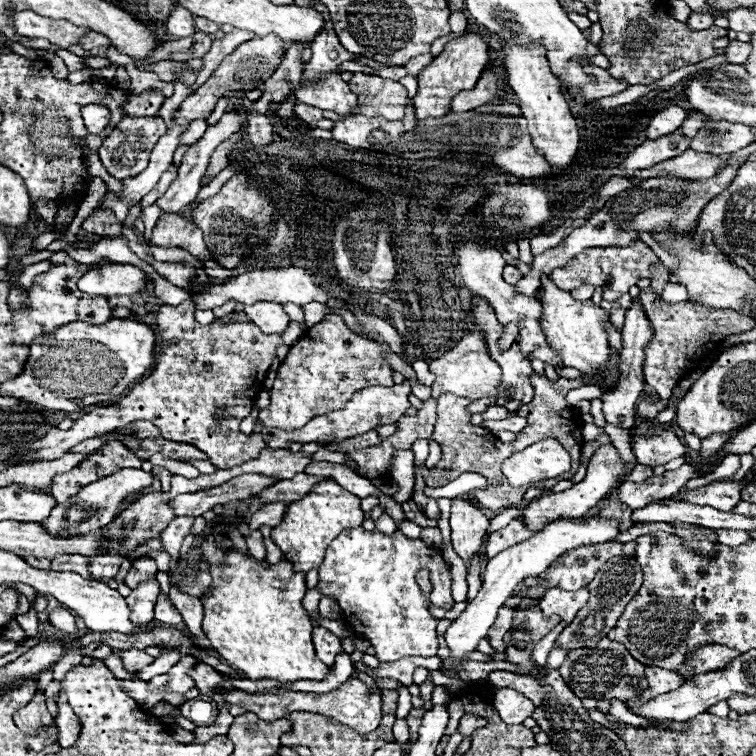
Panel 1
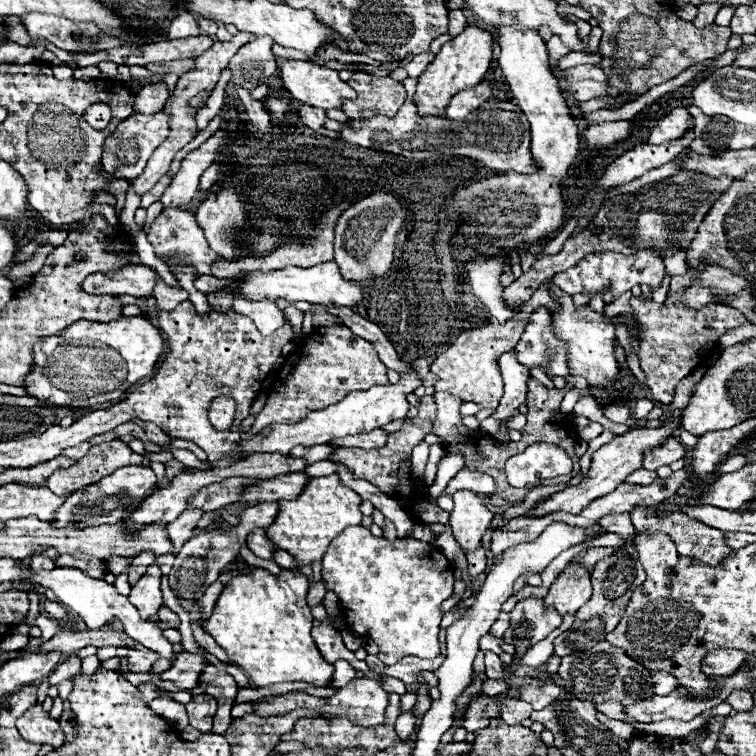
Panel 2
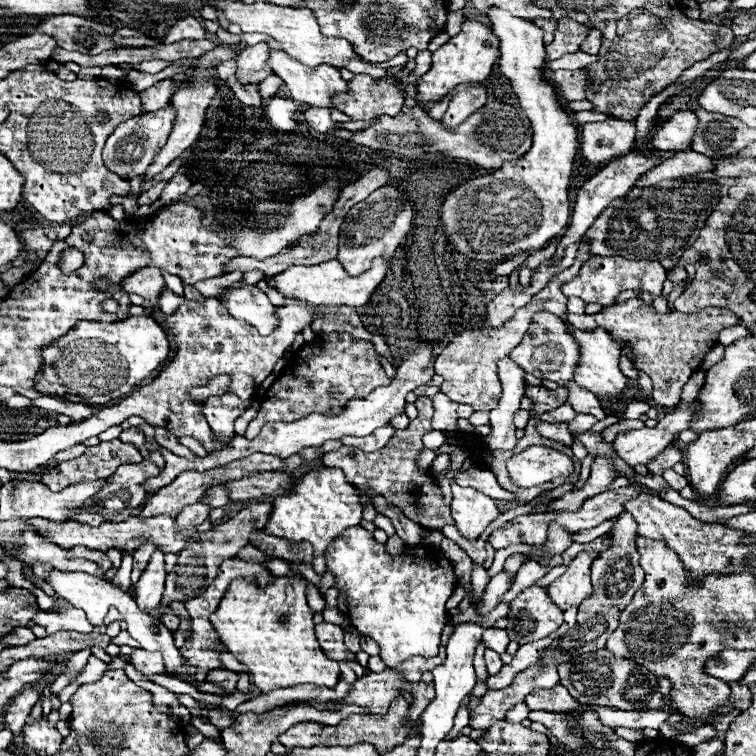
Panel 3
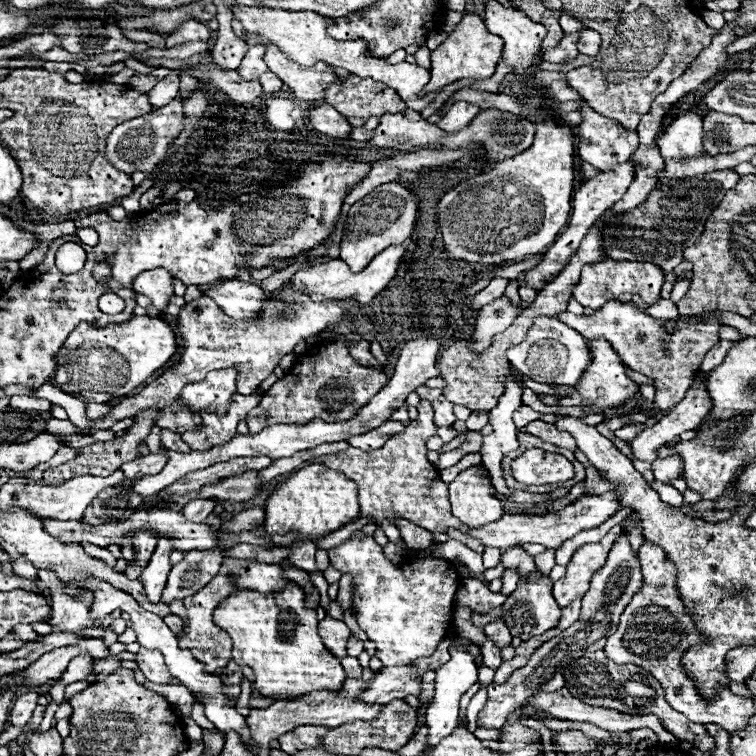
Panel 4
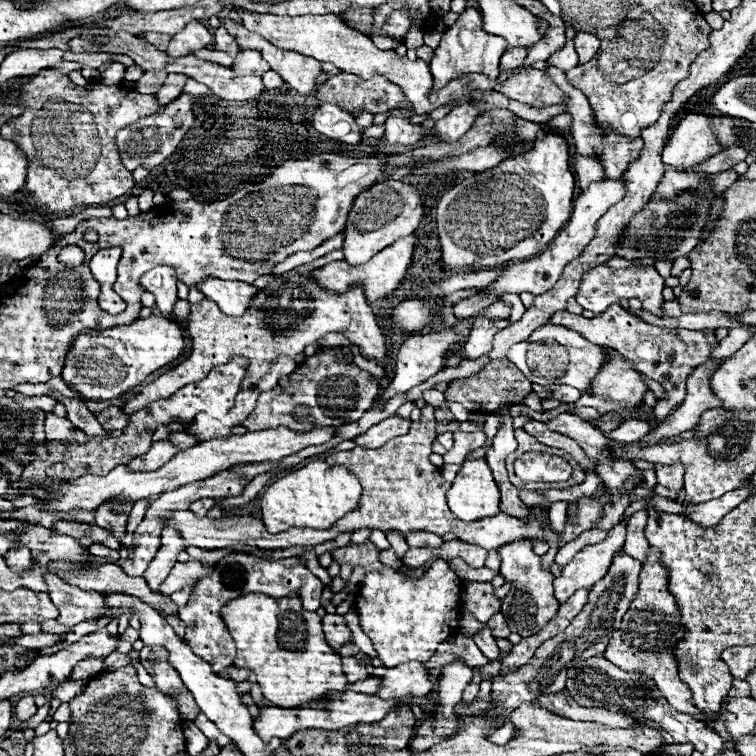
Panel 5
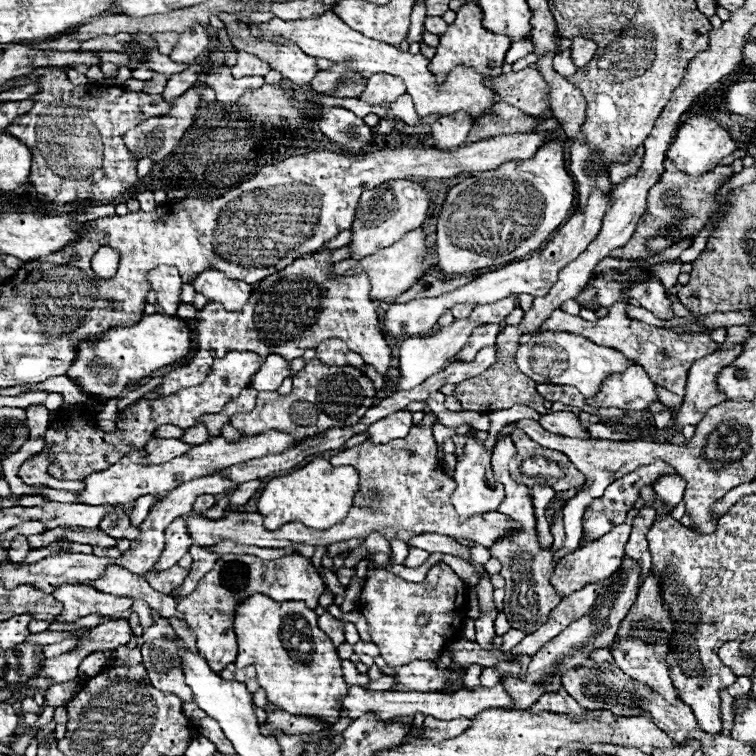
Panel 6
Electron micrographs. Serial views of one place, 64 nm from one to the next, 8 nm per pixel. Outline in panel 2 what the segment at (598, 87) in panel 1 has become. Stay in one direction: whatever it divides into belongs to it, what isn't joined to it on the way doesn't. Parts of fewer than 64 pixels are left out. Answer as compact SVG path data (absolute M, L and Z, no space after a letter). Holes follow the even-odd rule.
M576 66L576 68L568 68L564 72L556 72L558 78L564 78L566 86L568 86L568 96L584 102L584 100L592 100L598 96L604 96L608 92L608 78L606 74L598 68L598 66Z

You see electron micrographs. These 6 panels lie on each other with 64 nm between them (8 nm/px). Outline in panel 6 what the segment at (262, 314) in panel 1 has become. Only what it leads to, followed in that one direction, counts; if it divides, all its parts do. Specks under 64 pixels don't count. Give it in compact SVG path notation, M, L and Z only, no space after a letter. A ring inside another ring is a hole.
M204 270L194 278L192 286L198 294L206 296L206 300L220 302L226 306L226 310L232 312L240 310L252 292L250 284L242 280L232 280L220 270Z

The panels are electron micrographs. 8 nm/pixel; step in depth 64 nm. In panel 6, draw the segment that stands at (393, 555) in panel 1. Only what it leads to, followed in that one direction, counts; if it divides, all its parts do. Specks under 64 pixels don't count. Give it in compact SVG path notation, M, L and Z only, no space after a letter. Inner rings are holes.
M444 562L434 564L424 582L408 582L388 570L372 572L366 578L360 610L366 616L372 632L374 644L380 646L382 658L388 666L398 668L412 660L436 660L446 642L450 642L460 630L466 614L468 588ZM428 586L438 586L438 590L428 590ZM418 614L430 614L430 624L418 626Z

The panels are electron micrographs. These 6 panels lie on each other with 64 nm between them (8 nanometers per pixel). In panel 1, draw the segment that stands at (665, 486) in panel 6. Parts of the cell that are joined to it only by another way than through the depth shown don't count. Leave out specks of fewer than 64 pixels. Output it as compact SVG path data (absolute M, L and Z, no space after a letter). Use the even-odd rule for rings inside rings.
M636 422L634 428L630 430L630 434L632 436L640 436L640 434L652 436L648 440L644 440L644 438L636 440L636 444L632 446L632 450L638 458L638 464L656 468L656 466L668 464L670 460L686 454L686 446L674 432L658 428L658 426L650 426L648 422Z

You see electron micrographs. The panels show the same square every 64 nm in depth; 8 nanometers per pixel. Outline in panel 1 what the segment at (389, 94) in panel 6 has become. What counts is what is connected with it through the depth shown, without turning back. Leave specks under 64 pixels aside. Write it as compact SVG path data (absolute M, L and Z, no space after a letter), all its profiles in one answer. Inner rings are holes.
M356 72L348 84L358 96L356 114L368 118L382 116L386 120L398 120L404 116L408 92L400 82Z

